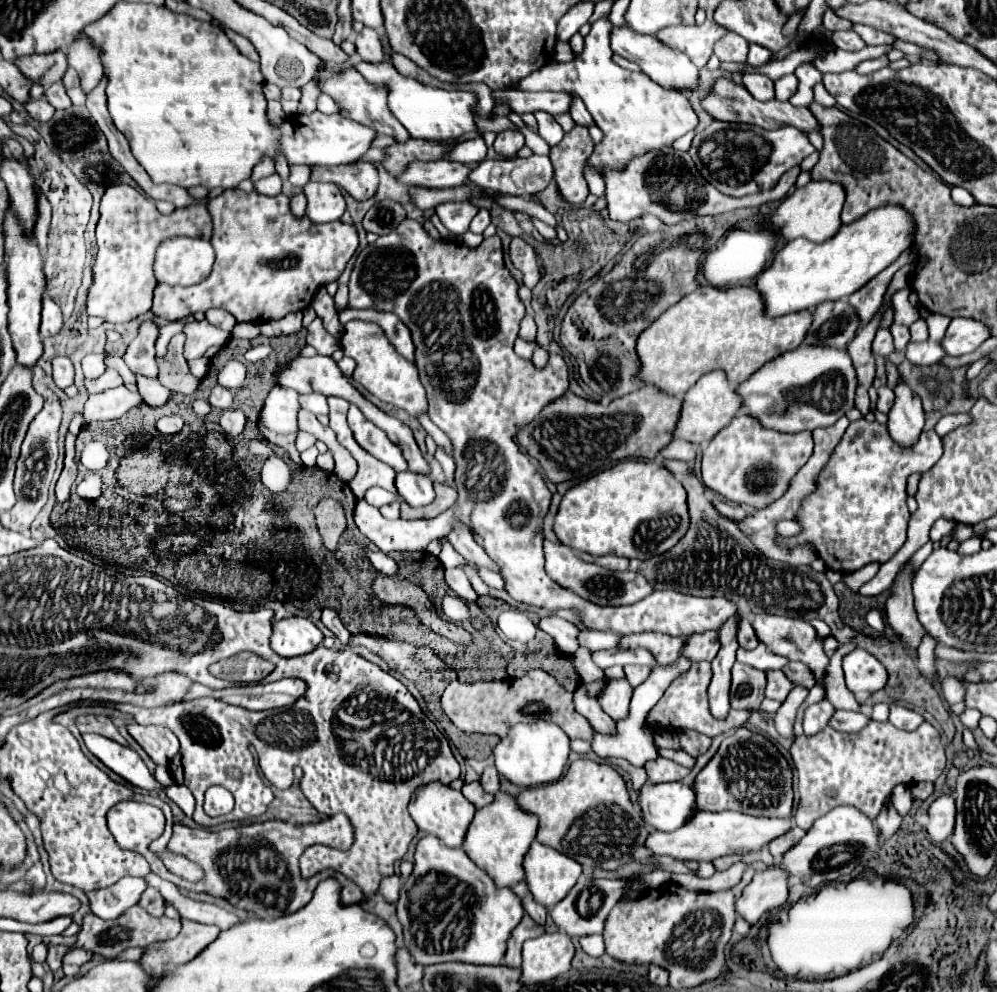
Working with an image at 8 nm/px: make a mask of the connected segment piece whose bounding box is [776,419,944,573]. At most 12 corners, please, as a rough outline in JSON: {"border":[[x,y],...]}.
{"border":[[852,421],[802,533],[832,571],[886,563],[906,541],[904,475],[942,457],[930,429],[902,449]]}

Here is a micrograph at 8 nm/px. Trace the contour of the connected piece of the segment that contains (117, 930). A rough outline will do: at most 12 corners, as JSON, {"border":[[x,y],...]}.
{"border":[[140,905],[114,921],[86,913],[72,947],[116,959],[130,947],[174,939],[180,919]]}

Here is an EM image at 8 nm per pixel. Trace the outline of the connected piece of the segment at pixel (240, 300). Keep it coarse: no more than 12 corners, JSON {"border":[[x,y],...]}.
{"border":[[286,195],[208,201],[216,263],[158,285],[178,321],[304,311],[358,249],[354,225],[296,219]]}

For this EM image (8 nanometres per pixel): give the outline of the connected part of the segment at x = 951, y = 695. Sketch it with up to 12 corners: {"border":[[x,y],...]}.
{"border":[[948,677],[942,681],[944,699],[954,705],[964,701],[962,681]]}

